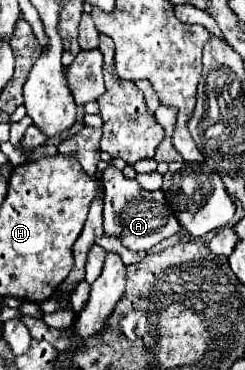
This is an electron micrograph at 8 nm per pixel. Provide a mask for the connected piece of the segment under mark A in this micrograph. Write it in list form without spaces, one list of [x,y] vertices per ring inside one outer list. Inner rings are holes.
[[[108,168],[102,172],[104,184],[104,232],[118,236],[128,250],[150,250],[164,238],[180,230],[178,220],[174,218],[162,190],[148,192],[138,186],[136,180],[128,180],[118,168]]]

